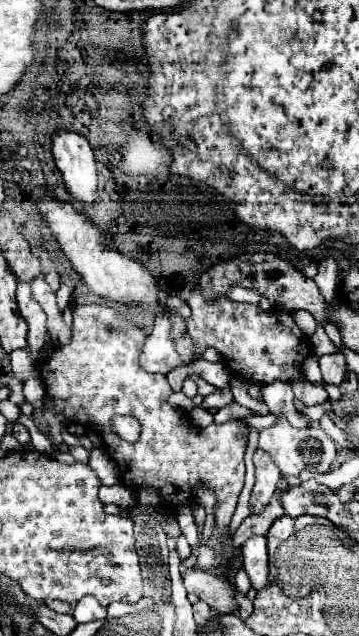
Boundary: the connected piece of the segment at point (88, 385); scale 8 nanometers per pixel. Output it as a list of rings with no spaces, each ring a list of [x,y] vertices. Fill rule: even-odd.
[[[85,303],[73,309],[73,337],[67,345],[55,347],[41,365],[41,379],[45,383],[45,397],[41,405],[41,417],[47,423],[45,435],[53,445],[61,445],[63,421],[77,421],[89,427],[103,427],[101,439],[107,453],[113,457],[121,471],[121,481],[131,489],[151,485],[165,495],[169,511],[175,513],[175,505],[187,501],[189,493],[199,485],[207,485],[215,491],[219,507],[215,511],[217,527],[229,525],[237,497],[245,479],[245,437],[239,437],[243,429],[241,421],[231,419],[223,425],[211,423],[207,429],[193,429],[183,409],[171,407],[167,397],[171,385],[165,375],[145,373],[139,365],[139,355],[147,333],[143,327],[125,319],[107,303]],[[133,415],[141,423],[141,437],[135,443],[127,443],[109,427],[113,417]]]

